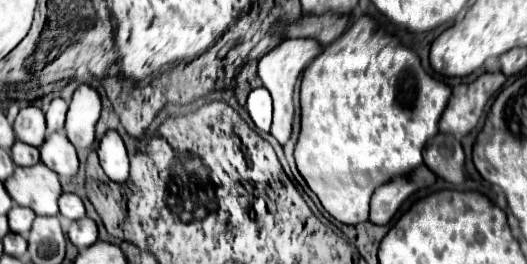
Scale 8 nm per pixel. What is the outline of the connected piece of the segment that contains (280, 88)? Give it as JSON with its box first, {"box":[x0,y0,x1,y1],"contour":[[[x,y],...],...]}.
{"box":[258,39,322,145],"contour":[[[286,39],[280,45],[276,45],[272,51],[268,51],[260,63],[258,63],[258,77],[262,79],[264,87],[270,91],[274,99],[274,121],[272,121],[272,135],[278,139],[280,145],[286,145],[292,133],[292,119],[294,119],[294,105],[292,105],[292,95],[294,95],[294,85],[302,73],[302,69],[322,51],[320,43],[314,39]]]}

